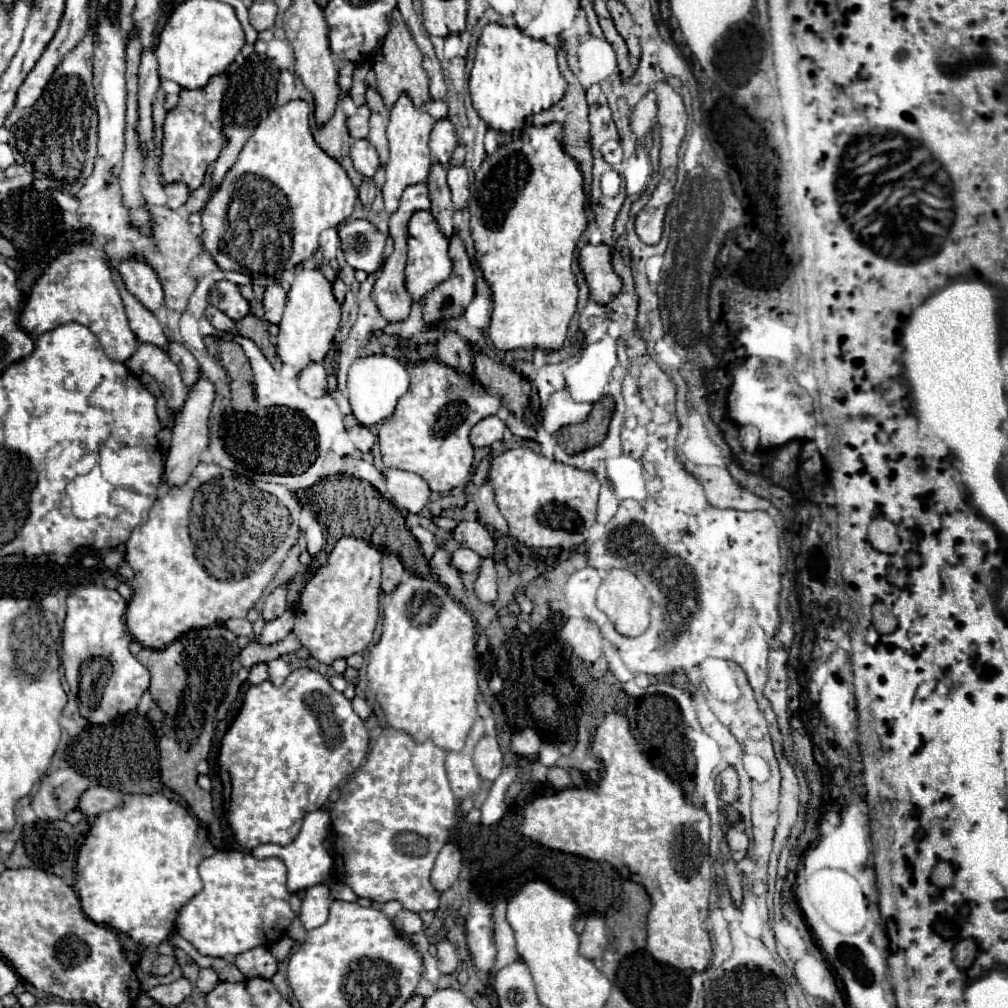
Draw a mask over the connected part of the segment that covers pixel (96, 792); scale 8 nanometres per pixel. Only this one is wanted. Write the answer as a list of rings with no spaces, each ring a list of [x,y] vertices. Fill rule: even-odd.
[[[96,785],[88,789],[80,799],[80,811],[88,815],[90,819],[100,815],[102,811],[110,811],[114,807],[120,807],[124,803],[124,795],[118,791],[110,791],[110,787]]]

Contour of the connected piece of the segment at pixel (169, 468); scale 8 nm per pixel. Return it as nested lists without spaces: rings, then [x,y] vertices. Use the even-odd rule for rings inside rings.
[[[200,373],[194,387],[190,387],[190,393],[188,393],[182,409],[174,417],[172,443],[170,443],[170,451],[168,451],[166,467],[164,467],[164,479],[170,485],[184,485],[190,479],[196,465],[200,463],[200,453],[208,447],[208,419],[210,419],[214,397],[216,397],[214,383]]]

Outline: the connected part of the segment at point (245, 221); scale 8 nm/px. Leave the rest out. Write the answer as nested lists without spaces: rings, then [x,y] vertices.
[[[304,99],[288,101],[270,111],[244,145],[238,161],[212,193],[202,213],[202,245],[222,271],[250,273],[252,277],[280,277],[284,271],[310,259],[324,229],[336,227],[352,215],[358,191],[344,167],[330,157],[310,131],[310,105]]]

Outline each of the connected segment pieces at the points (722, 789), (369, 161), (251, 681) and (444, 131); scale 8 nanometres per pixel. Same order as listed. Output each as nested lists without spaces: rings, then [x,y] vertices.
[[[728,767],[718,775],[716,793],[726,803],[734,803],[738,799],[738,773],[734,767]]]
[[[360,139],[352,145],[350,149],[350,157],[354,161],[354,169],[366,177],[372,177],[378,167],[380,167],[380,161],[378,161],[378,155],[376,155],[376,149],[366,141],[366,139]]]
[[[256,665],[256,667],[252,667],[252,669],[250,669],[250,677],[248,677],[246,685],[248,685],[248,687],[254,687],[254,685],[258,685],[258,683],[266,681],[266,679],[268,679],[266,665]]]
[[[448,119],[436,121],[436,125],[434,125],[432,133],[430,133],[432,159],[434,159],[436,163],[442,163],[444,167],[448,167],[456,145],[458,145],[458,139],[456,139],[456,129],[454,129],[454,125],[452,125]]]

